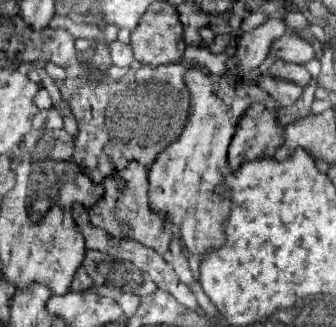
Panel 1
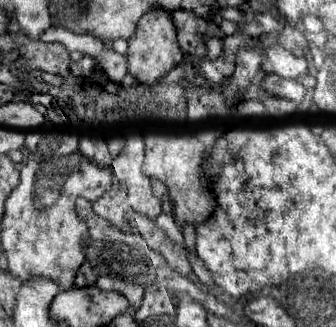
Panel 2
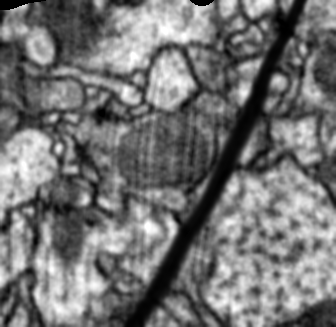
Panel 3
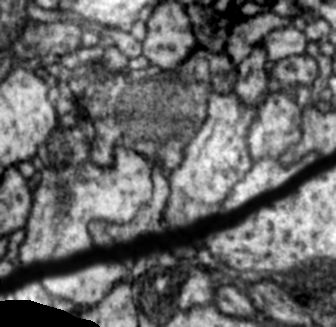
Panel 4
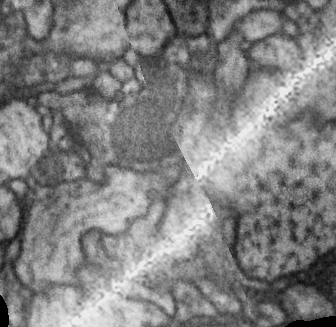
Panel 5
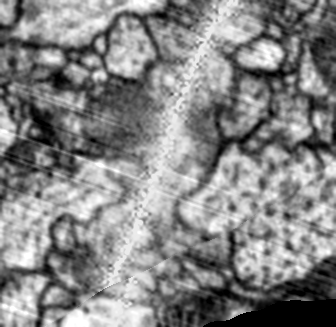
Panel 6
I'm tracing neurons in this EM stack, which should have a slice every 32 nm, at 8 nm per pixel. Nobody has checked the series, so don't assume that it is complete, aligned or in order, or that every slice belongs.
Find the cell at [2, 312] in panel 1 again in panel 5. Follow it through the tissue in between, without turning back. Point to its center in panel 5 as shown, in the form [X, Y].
[18, 298]

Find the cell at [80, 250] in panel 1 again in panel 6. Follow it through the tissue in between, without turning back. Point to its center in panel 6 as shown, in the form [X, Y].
[34, 203]

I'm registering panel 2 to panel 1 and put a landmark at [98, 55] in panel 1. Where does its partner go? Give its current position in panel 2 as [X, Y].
[93, 66]

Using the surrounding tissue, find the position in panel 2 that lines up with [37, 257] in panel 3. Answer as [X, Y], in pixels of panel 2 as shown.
[15, 202]

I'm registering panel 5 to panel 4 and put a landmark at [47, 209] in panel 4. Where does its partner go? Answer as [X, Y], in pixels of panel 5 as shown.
[39, 220]

